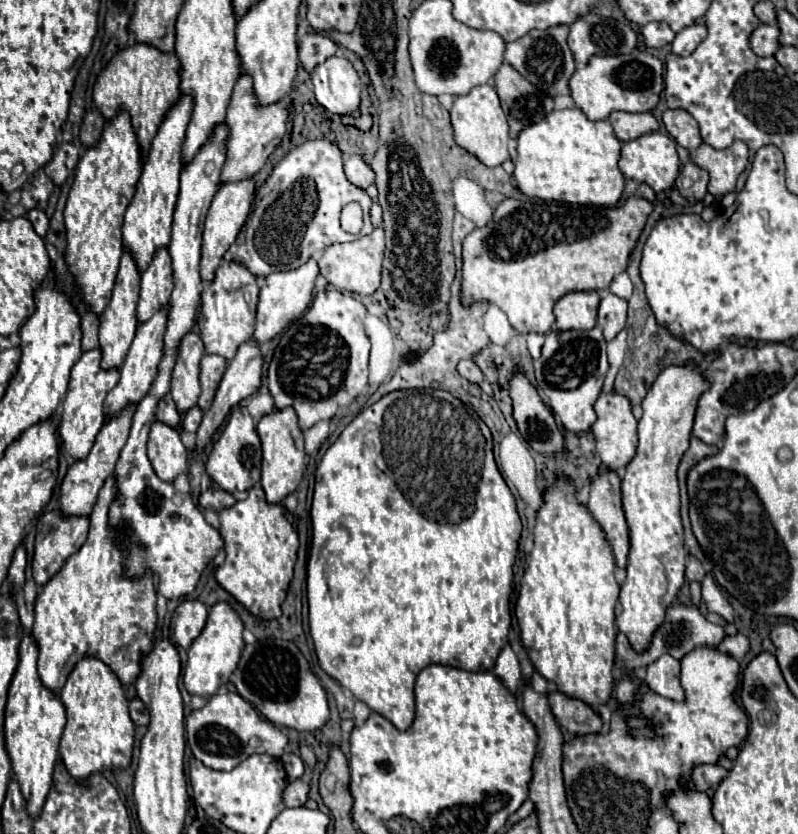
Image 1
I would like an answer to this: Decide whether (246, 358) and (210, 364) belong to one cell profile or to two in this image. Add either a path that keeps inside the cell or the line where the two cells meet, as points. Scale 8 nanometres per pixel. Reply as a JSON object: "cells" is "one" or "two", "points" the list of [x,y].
{"cells":"two","points":[[204,412],[207,411],[207,409],[211,408],[215,393],[217,392],[221,379],[223,378],[223,373],[225,373],[226,364],[228,362]]}

